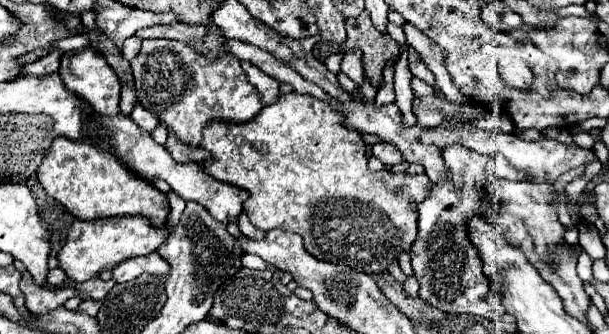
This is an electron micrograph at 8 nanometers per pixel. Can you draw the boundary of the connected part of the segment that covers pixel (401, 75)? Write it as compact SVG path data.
M402 46L400 52L399 61L394 66L394 102L402 114L402 124L404 124L404 126L414 126L414 124L416 124L416 118L414 118L412 112L414 92L411 88L411 79L413 75L409 70L408 47Z

